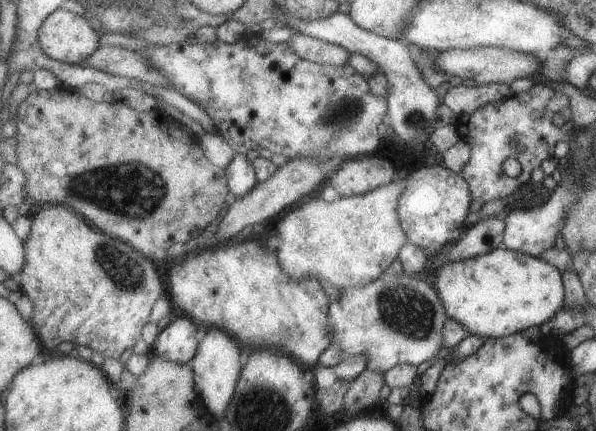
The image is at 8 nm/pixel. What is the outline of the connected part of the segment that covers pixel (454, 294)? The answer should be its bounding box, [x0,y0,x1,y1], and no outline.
[432,245,564,339]

